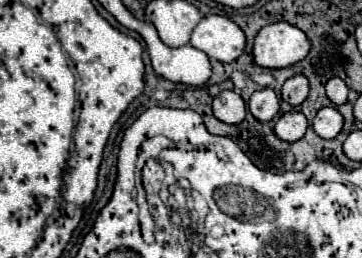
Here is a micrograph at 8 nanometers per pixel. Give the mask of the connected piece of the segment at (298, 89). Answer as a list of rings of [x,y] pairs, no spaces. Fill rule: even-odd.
[[[301,74],[287,78],[281,90],[281,98],[293,106],[299,106],[307,98],[307,94],[309,94],[309,80]]]

